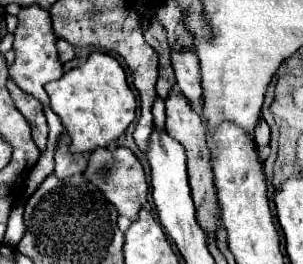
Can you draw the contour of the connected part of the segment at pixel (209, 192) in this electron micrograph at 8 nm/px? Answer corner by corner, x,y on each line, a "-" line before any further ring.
170,91
170,95
166,97
166,129
184,145
186,155
188,155
188,179
190,179
190,189
192,189
192,199
196,205
196,213
198,213
198,221
200,227
206,233
216,235
218,229
218,221
216,221
216,213
218,209
218,201
216,201
216,187
214,187
214,177
212,177
212,151
208,149
208,139
206,139
206,127
202,117
192,109
192,105
188,103
188,99
180,93
180,91

